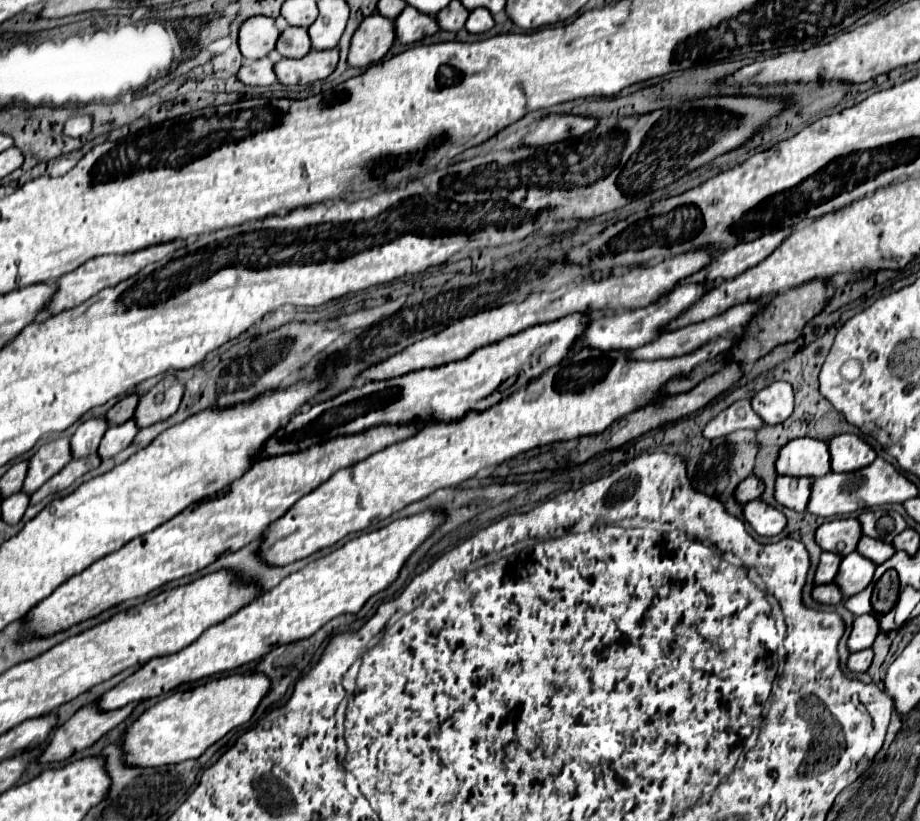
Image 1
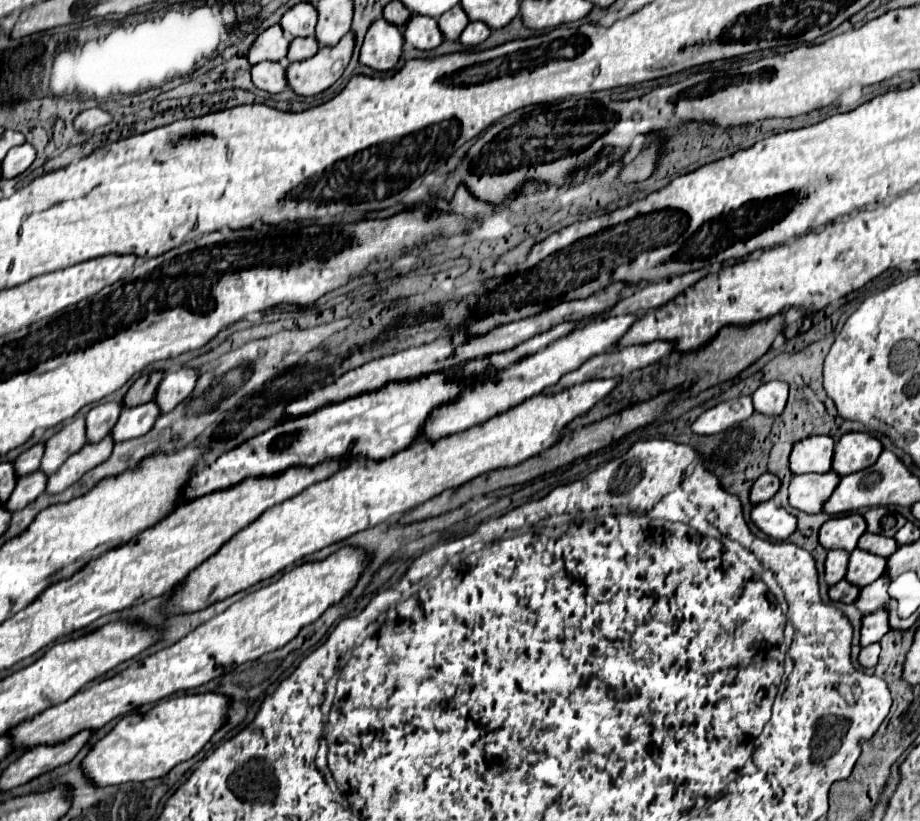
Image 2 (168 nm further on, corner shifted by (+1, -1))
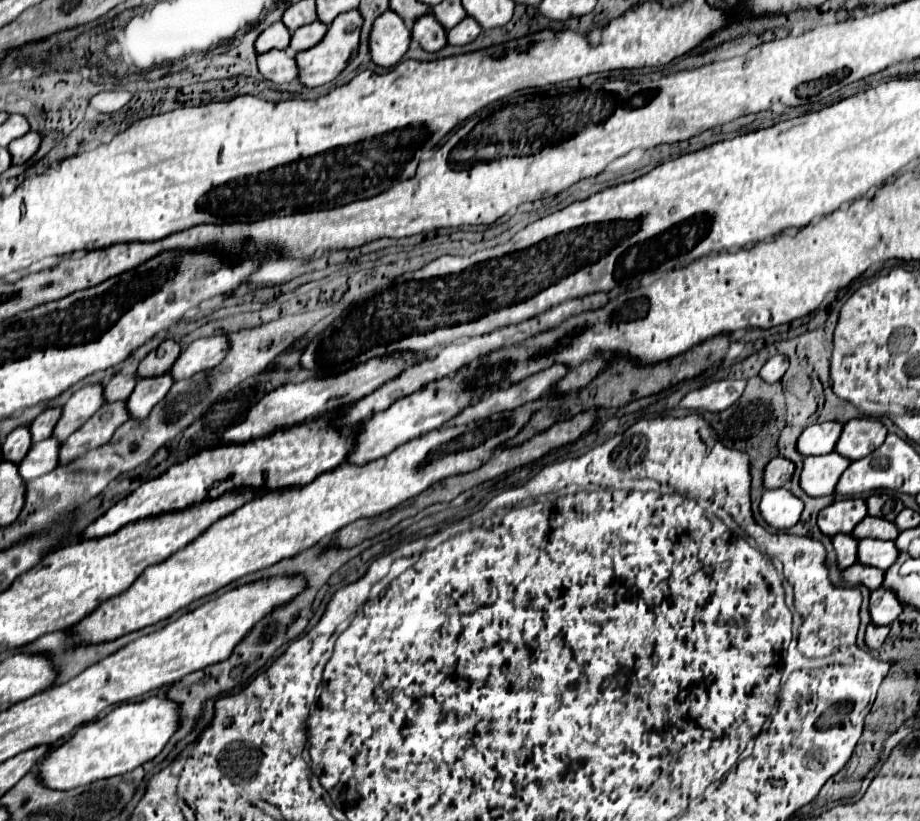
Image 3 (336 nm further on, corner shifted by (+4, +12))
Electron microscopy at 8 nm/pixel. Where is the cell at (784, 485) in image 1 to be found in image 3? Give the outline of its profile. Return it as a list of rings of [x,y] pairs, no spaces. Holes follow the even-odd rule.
[[[831,451],[827,455],[819,457],[807,457],[801,473],[801,487],[811,497],[821,495],[833,495],[835,483],[843,475],[843,471],[849,467],[849,459],[839,455],[837,451]]]

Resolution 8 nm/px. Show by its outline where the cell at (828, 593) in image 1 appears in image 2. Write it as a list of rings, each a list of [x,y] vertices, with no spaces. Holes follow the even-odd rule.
[[[840,580],[838,584],[830,586],[830,590],[828,590],[828,596],[830,596],[830,600],[832,600],[832,602],[852,604],[852,602],[856,600],[858,592],[860,592],[860,588],[858,588],[858,586],[854,586],[854,584],[846,582],[846,580]]]

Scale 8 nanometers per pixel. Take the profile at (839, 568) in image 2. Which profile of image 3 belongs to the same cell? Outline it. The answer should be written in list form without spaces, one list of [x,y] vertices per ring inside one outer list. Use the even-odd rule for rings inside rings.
[[[835,535],[831,541],[837,551],[839,569],[847,569],[853,563],[857,563],[857,543],[859,541],[853,535]]]

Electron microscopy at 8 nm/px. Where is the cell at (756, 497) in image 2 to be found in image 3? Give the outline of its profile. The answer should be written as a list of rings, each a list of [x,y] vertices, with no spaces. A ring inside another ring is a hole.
[[[775,457],[765,467],[763,483],[767,489],[777,489],[783,487],[787,481],[791,481],[793,473],[795,473],[795,463],[791,463],[785,457]]]

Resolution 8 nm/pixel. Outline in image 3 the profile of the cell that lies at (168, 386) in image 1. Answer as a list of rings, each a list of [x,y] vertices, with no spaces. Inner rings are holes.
[[[215,335],[207,339],[193,341],[175,361],[171,367],[171,375],[175,381],[187,379],[199,371],[217,367],[229,351],[229,339],[227,335]]]

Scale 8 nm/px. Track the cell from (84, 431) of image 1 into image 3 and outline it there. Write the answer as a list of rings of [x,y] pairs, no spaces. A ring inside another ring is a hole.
[[[117,373],[109,383],[105,383],[105,401],[113,403],[119,399],[127,399],[137,385],[137,375]]]

